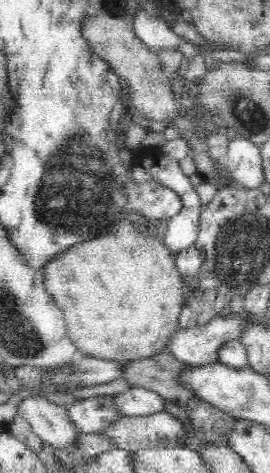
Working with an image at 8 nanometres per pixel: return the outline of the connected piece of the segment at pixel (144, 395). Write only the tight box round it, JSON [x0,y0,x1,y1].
[112,387,165,416]

